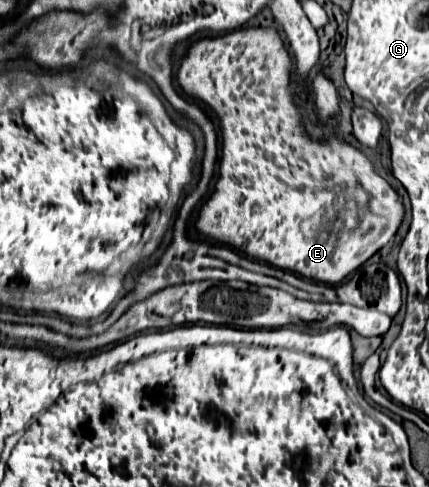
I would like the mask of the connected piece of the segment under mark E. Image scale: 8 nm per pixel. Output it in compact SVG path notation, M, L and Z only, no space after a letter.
M248 28L248 30L236 30L236 32L228 32L216 38L204 38L194 42L188 48L188 54L184 56L180 70L178 70L178 82L184 88L184 92L188 92L190 96L196 96L200 100L204 100L208 106L212 106L212 110L218 114L220 118L220 126L222 126L222 158L220 158L220 178L216 182L216 190L210 196L210 200L200 208L200 216L196 222L196 228L210 236L216 238L232 248L238 248L240 252L246 252L248 256L268 262L276 268L282 270L290 270L296 272L304 278L316 280L316 282L324 282L324 284L338 284L342 282L350 272L354 272L358 266L362 266L374 252L378 252L384 244L390 242L390 238L396 234L402 216L404 216L404 206L400 202L400 196L392 190L392 186L374 172L372 162L368 160L368 156L356 148L352 148L350 144L338 140L338 138L330 138L322 144L312 142L302 126L302 110L292 94L292 80L290 80L290 68L292 68L292 60L288 56L288 50L284 48L280 36L276 30L270 28Z

